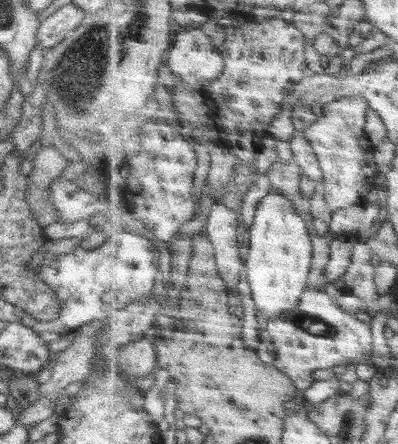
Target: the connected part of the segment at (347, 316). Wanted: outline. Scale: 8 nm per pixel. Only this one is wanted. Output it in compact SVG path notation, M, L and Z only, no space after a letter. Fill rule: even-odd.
M310 285L298 309L284 313L282 319L278 317L269 321L268 330L276 351L274 367L286 372L301 392L309 390L316 382L314 371L352 362L370 362L374 349L372 325L356 319L354 314L344 310L327 293L320 293Z

